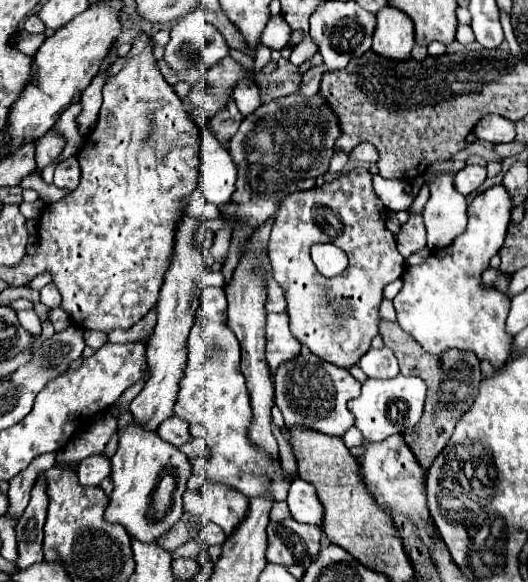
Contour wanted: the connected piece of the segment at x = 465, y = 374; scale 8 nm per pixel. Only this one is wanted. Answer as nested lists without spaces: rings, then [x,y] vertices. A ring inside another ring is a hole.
[[[380,323],[380,335],[390,347],[400,363],[400,373],[402,375],[418,375],[426,381],[428,385],[428,397],[426,397],[426,407],[422,415],[422,423],[414,427],[414,431],[406,431],[404,441],[418,459],[420,467],[428,471],[428,467],[434,463],[438,457],[438,451],[442,451],[452,435],[452,429],[456,421],[462,417],[464,411],[468,411],[478,395],[478,387],[482,381],[480,373],[480,361],[472,353],[462,353],[462,351],[446,351],[446,355],[430,355],[418,347],[418,343],[406,335],[398,323]]]

